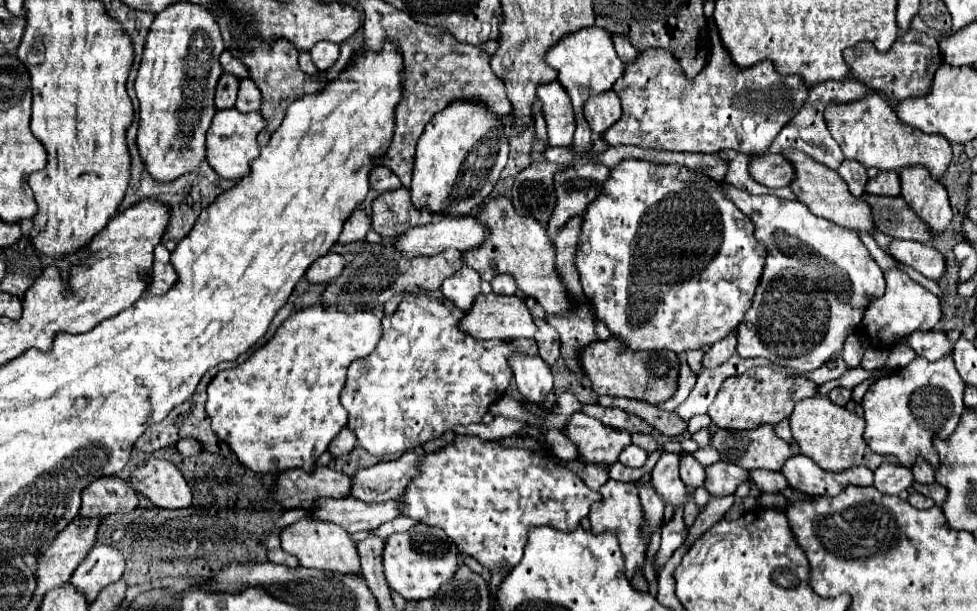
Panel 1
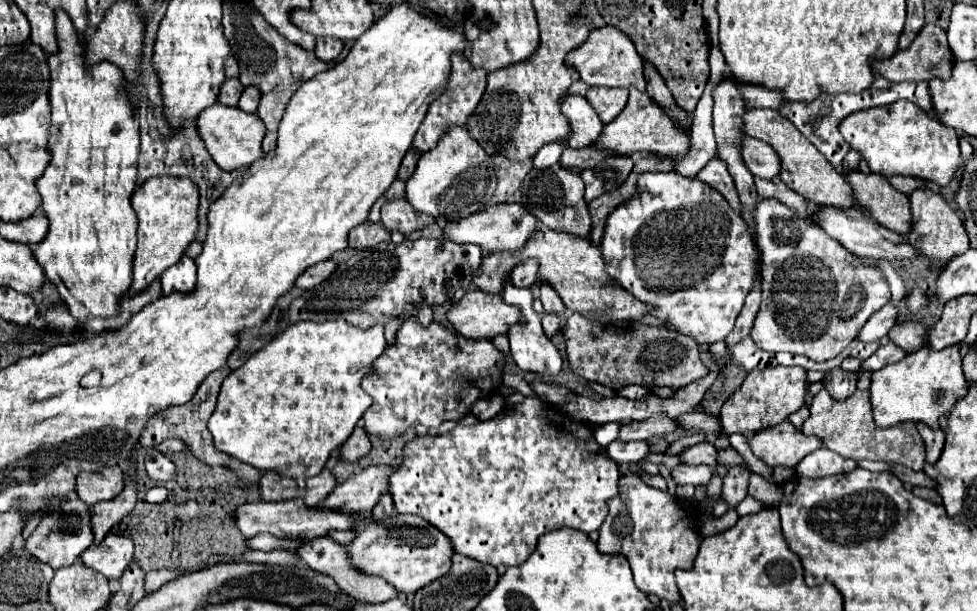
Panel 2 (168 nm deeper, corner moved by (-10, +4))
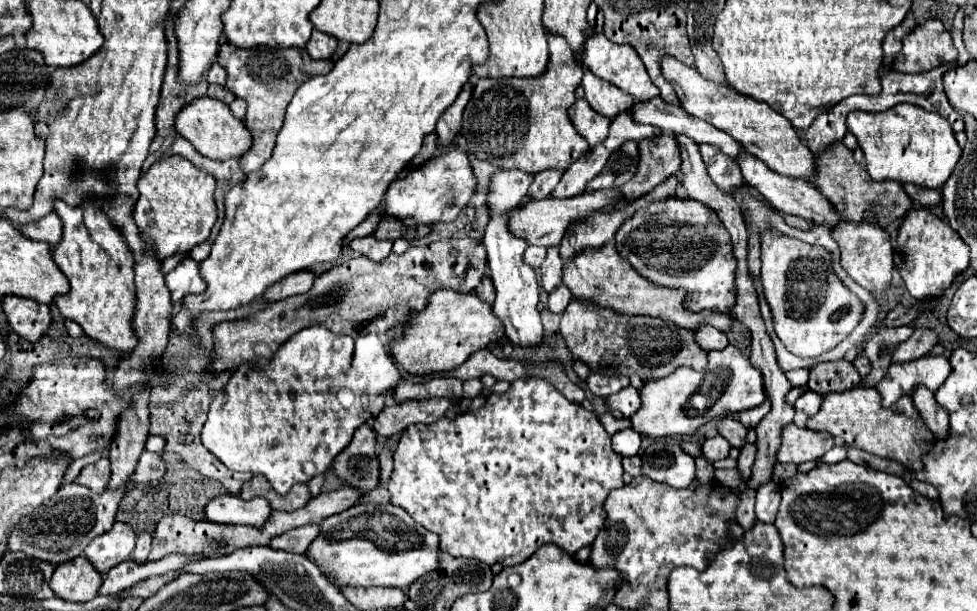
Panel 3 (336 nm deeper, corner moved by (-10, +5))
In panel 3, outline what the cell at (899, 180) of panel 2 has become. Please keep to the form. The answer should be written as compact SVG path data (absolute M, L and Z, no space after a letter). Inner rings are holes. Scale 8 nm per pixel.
M904 185L904 191L910 195L918 207L936 207L942 203L942 193L938 189L926 189L918 185Z

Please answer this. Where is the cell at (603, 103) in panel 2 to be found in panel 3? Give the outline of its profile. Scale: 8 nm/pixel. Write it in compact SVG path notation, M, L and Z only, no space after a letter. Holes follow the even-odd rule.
M584 69L582 87L586 91L586 101L590 103L590 107L606 117L616 117L618 113L630 109L630 105L634 103L634 97L630 97L626 91L610 85L608 81L602 81L588 69Z

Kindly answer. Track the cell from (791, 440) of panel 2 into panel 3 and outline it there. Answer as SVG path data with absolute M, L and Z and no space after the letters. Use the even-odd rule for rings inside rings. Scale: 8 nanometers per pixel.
M794 423L786 425L782 431L780 463L806 463L822 457L822 453L834 447L834 437L830 433L816 433L810 429L800 429Z

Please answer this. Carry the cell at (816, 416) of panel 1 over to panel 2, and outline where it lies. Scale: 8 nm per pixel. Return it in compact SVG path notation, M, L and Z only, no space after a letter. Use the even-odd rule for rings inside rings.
M820 390L810 404L810 416L806 418L802 432L806 436L822 438L822 446L838 452L842 458L852 458L856 462L862 460L884 460L884 462L900 462L912 470L924 468L924 442L916 430L914 422L898 424L896 428L876 428L872 420L872 406L868 392L856 390L846 400L834 400L826 390Z

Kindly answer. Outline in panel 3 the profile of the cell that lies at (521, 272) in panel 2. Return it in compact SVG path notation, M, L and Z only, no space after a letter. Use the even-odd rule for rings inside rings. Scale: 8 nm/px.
M530 245L530 247L526 249L526 253L524 253L524 261L526 261L528 265L532 265L534 269L538 269L538 267L542 265L544 257L546 257L546 249L534 247L534 245Z

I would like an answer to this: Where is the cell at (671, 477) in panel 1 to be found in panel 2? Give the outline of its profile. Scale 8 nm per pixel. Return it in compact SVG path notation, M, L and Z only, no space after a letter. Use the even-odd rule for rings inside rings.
M702 442L702 444L694 444L684 448L678 458L680 464L692 466L692 464L716 464L716 448L710 442Z

